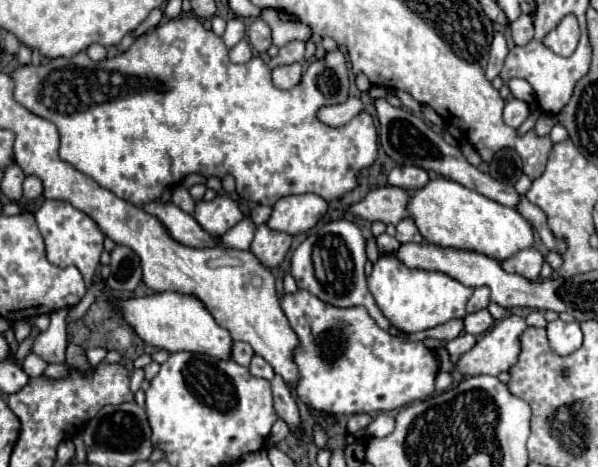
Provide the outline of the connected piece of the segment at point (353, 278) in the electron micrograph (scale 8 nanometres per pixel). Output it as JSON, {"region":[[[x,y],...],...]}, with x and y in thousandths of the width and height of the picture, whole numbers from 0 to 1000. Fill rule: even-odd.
{"region":[[[560,471],[550,475],[530,493],[523,493],[490,540],[487,548],[487,591],[497,604],[500,621],[513,621],[533,642],[567,655],[567,660],[584,660],[584,655],[610,655],[614,668],[630,685],[630,694],[640,707],[651,707],[657,694],[637,672],[630,660],[620,625],[614,621],[614,600],[607,587],[607,570],[614,561],[610,548],[610,510],[604,505],[604,493],[584,475],[584,471]]]}

